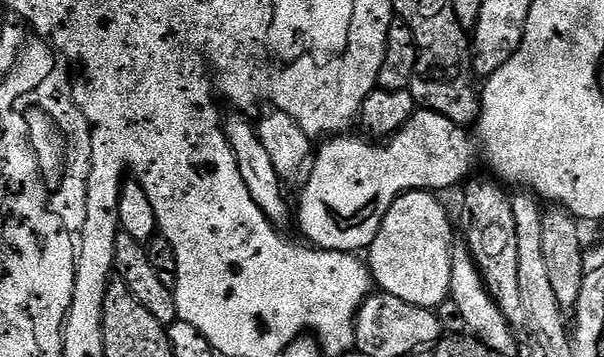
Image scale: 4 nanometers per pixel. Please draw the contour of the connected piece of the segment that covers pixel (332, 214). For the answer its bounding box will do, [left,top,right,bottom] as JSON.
[295,109,477,251]

